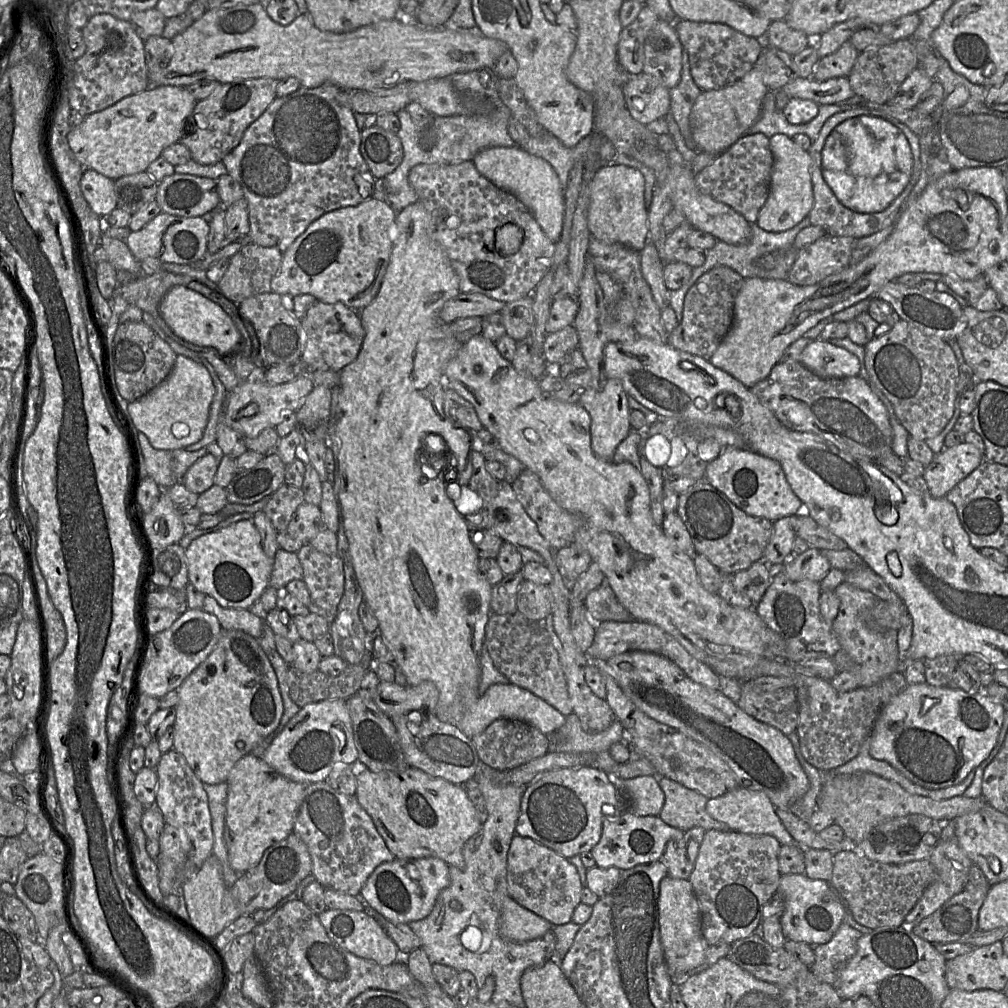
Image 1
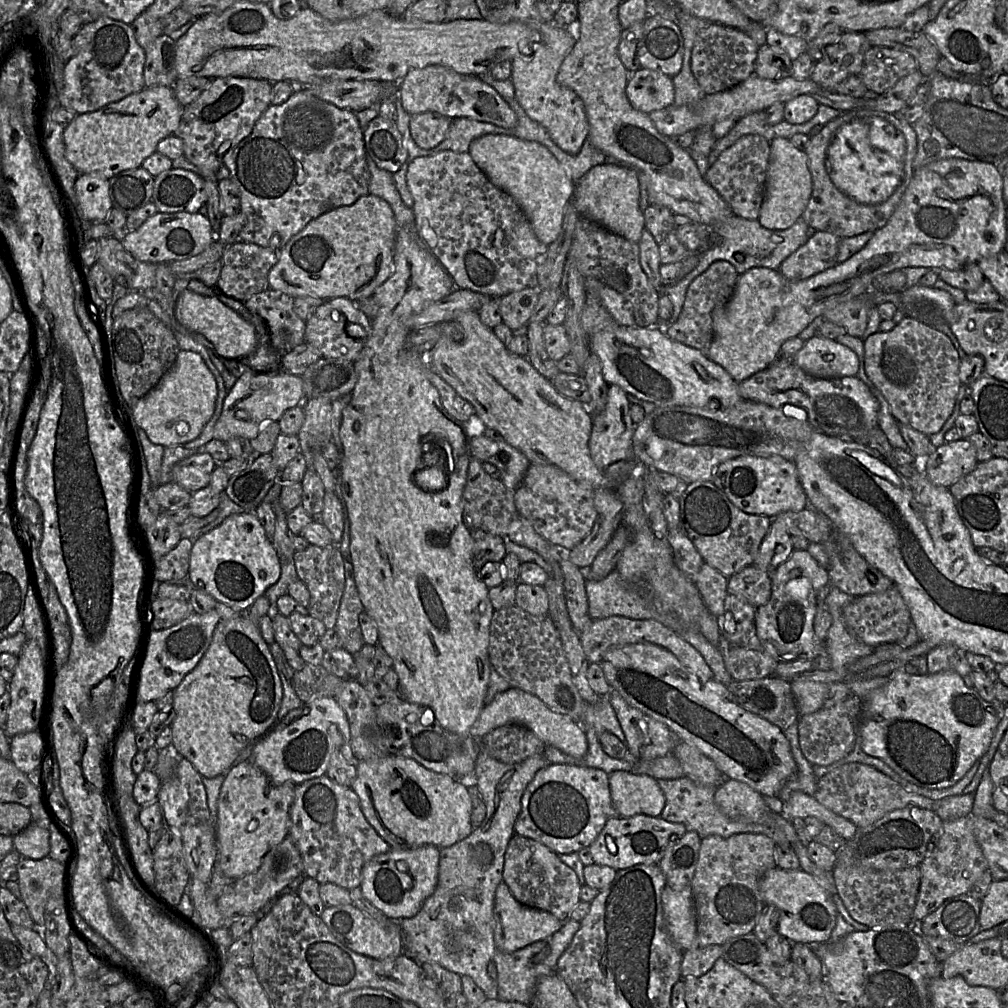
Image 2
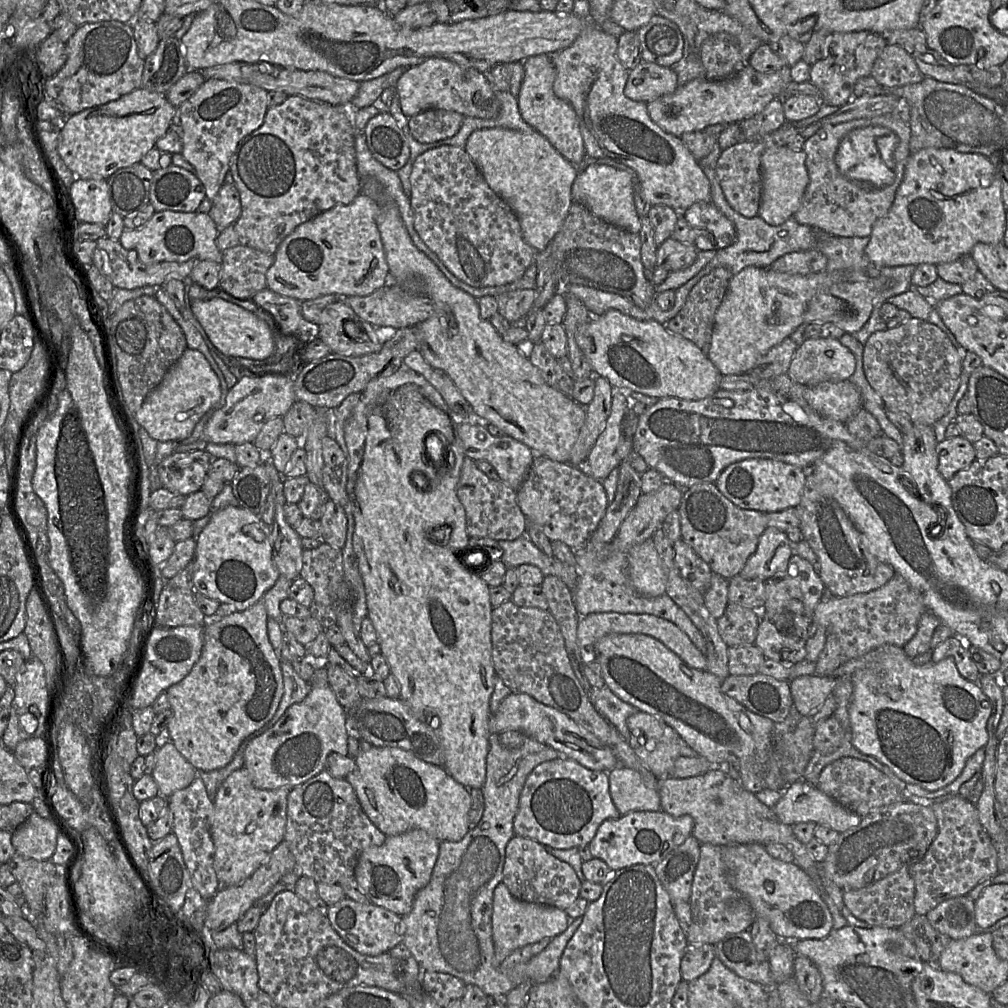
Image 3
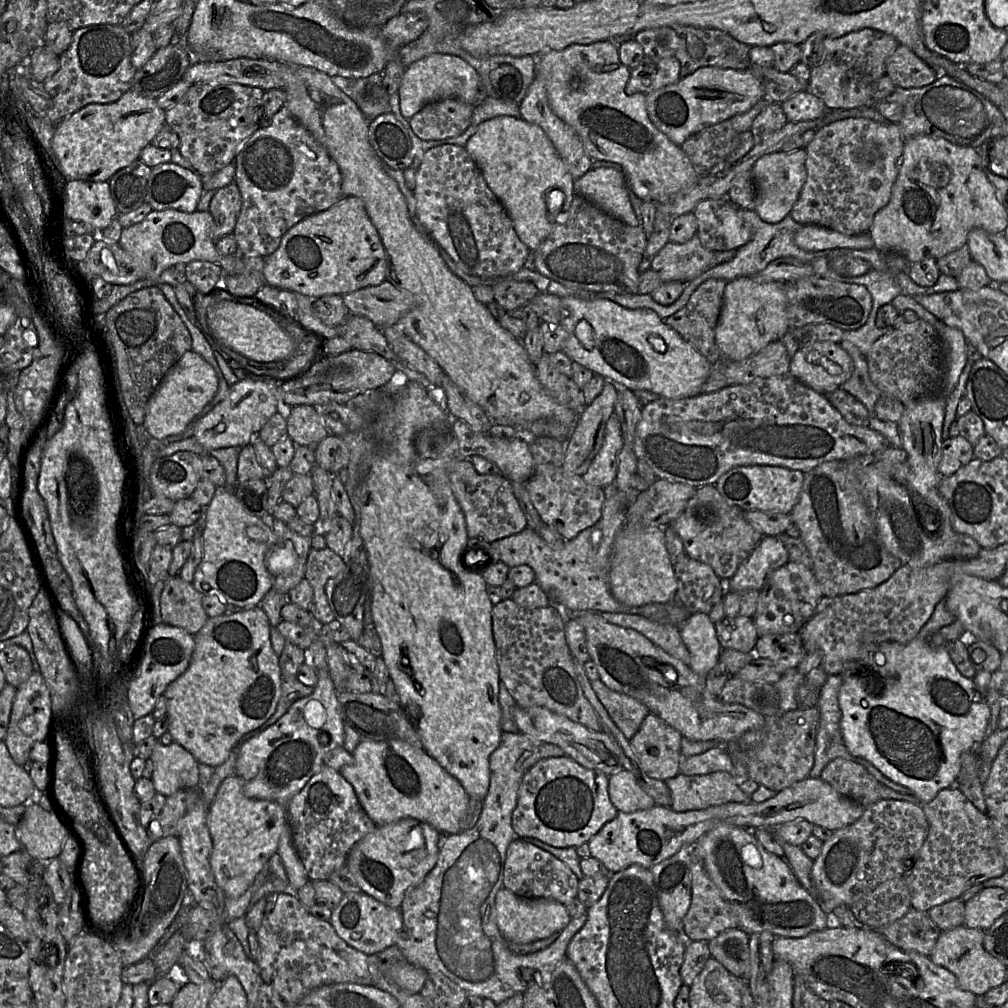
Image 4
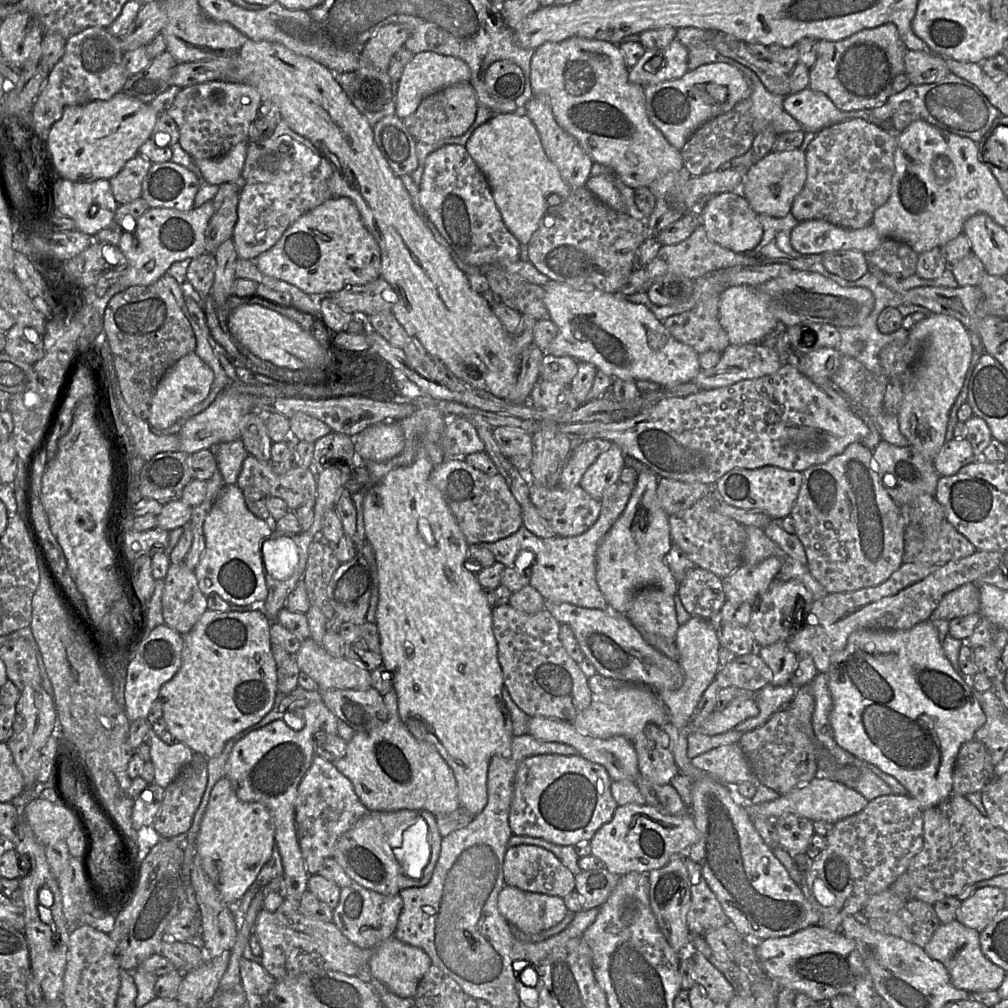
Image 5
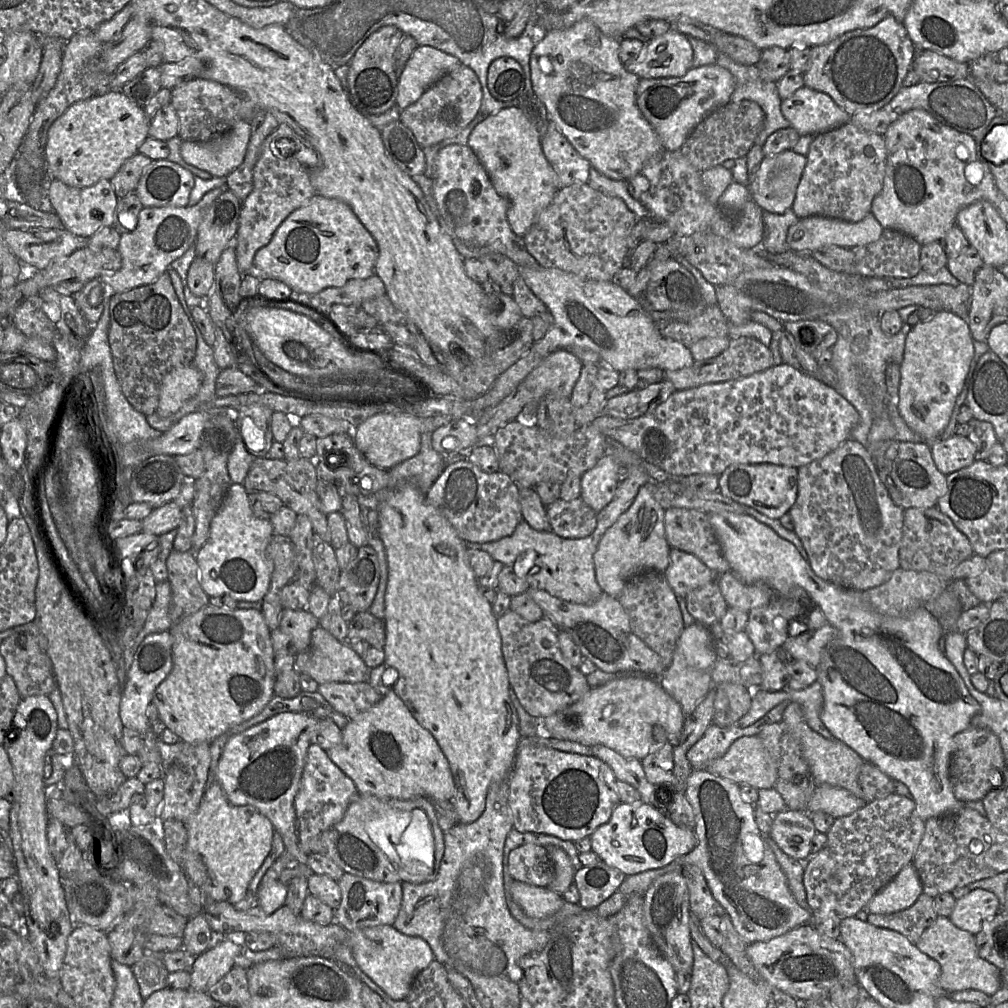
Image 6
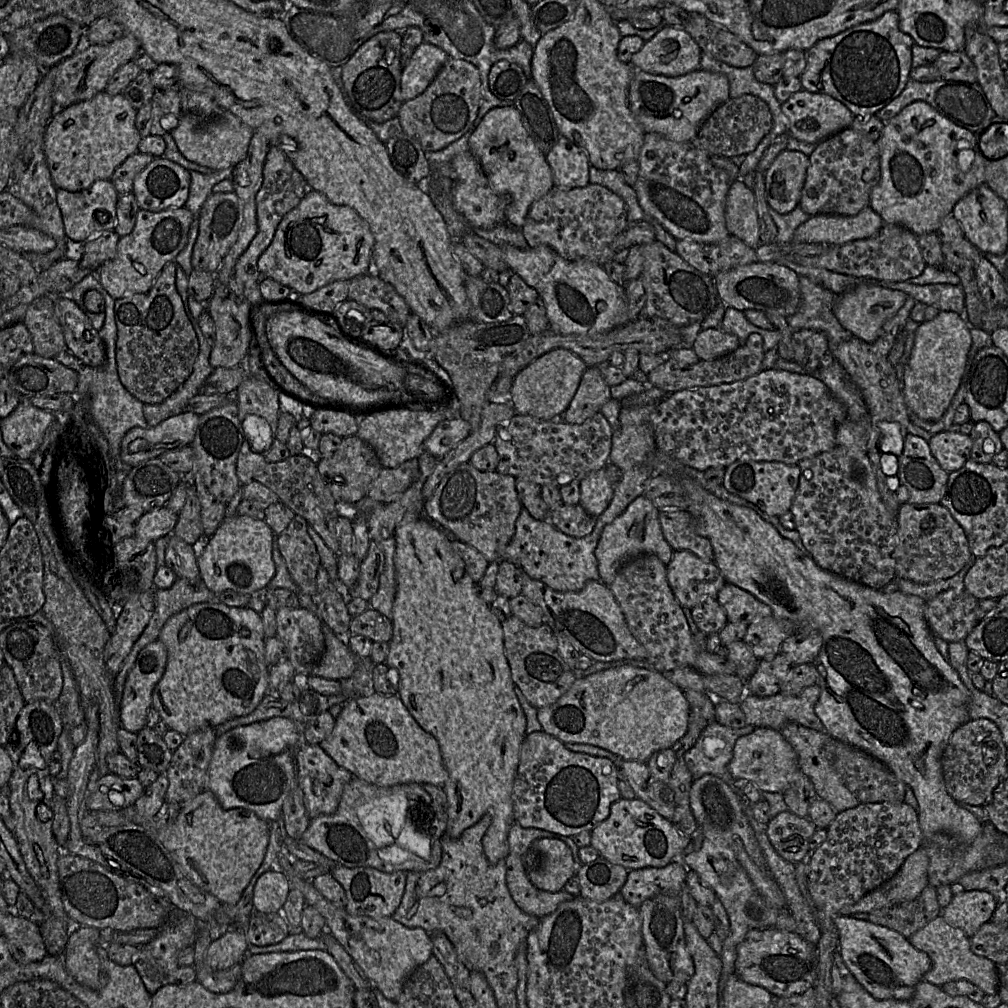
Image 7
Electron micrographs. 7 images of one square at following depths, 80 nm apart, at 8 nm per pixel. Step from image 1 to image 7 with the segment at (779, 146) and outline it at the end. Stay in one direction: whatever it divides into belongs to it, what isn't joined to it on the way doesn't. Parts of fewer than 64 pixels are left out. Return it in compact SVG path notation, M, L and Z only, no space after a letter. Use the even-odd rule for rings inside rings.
M783 150L764 173L765 198L780 214L791 212L799 203L809 165L809 156Z

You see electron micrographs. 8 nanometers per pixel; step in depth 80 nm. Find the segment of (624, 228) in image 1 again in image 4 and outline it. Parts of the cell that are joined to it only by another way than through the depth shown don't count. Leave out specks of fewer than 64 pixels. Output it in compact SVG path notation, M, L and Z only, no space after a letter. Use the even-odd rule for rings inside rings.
M621 168L590 169L574 181L574 191L593 202L605 213L629 226L638 226L628 194L628 183Z

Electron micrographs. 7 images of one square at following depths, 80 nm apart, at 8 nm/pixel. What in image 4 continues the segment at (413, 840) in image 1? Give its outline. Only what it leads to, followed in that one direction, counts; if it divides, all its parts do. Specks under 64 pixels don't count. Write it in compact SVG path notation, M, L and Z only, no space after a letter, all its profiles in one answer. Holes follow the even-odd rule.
M361 740L352 756L354 762L342 767L338 772L353 786L362 808L377 826L387 825L404 818L413 818L419 822L428 823L442 835L461 832L460 823L467 811L470 797L460 782L424 749L415 748L401 740Z

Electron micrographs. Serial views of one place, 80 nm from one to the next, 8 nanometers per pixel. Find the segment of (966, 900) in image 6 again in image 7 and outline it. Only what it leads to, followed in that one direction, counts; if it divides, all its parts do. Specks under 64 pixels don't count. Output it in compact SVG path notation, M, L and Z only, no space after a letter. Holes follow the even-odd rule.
M970 890L953 896L951 902L941 910L941 916L951 926L961 929L970 938L980 929L980 927L989 922L997 908L997 902L992 894L987 891Z

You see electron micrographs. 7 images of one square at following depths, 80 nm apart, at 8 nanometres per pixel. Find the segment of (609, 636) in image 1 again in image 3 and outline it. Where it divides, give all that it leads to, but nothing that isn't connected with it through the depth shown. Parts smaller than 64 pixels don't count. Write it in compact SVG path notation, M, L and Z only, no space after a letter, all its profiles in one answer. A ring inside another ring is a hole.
M617 612L594 613L588 616L579 617L577 626L577 640L580 656L583 663L596 661L596 643L605 635L617 634L644 634L650 636L668 649L674 652L689 667L706 670L707 660L702 651L700 651L675 624L665 619L648 614L621 614Z

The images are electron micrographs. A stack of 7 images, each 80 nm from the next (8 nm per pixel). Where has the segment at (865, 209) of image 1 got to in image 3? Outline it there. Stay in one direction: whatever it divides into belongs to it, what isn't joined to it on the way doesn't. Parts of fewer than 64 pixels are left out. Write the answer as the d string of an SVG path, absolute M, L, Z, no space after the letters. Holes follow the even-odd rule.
M867 126L851 130L840 142L835 163L840 173L853 182L869 183L884 188L895 179L893 154L898 143L896 134L882 126Z

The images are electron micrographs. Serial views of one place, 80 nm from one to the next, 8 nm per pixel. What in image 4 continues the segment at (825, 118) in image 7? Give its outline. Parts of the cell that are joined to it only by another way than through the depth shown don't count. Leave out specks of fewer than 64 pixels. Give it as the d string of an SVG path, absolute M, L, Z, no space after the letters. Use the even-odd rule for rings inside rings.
M808 90L790 97L782 102L781 106L789 122L816 120L828 110L823 101Z

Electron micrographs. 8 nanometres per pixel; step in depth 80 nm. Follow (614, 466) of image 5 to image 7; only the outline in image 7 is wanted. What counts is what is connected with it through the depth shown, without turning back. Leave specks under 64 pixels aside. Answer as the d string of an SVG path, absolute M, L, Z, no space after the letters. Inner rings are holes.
M606 467L588 473L580 480L580 505L592 516L598 517L609 506L615 485Z

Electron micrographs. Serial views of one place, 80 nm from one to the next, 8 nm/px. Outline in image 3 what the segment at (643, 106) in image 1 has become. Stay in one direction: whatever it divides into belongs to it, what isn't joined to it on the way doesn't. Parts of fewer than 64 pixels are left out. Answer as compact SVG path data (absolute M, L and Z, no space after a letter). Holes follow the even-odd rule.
M641 61L630 71L624 93L633 101L646 104L674 93L677 89L677 74L671 67Z

